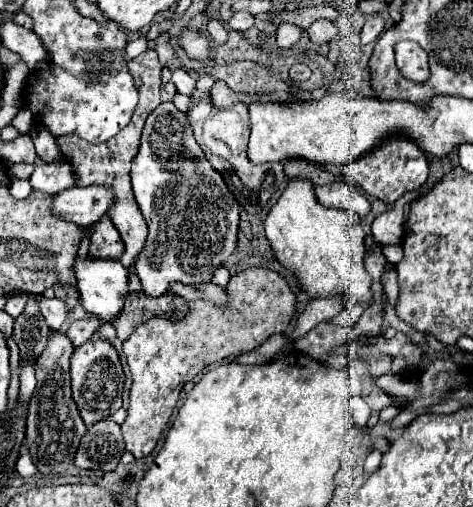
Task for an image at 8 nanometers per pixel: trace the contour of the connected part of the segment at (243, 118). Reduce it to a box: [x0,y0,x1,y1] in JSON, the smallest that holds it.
[187,73,287,215]

